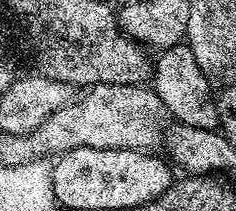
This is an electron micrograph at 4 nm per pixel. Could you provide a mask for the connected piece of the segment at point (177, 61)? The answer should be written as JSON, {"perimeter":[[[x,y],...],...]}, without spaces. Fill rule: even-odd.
{"perimeter":[[[181,43],[169,49],[159,50],[155,58],[151,88],[156,90],[161,106],[173,118],[173,122],[190,127],[203,129],[220,129],[220,112],[216,106],[217,94],[214,92],[213,82],[198,67],[198,59],[194,59],[194,51],[190,51],[187,43]],[[213,89],[213,93],[212,93]]]}

